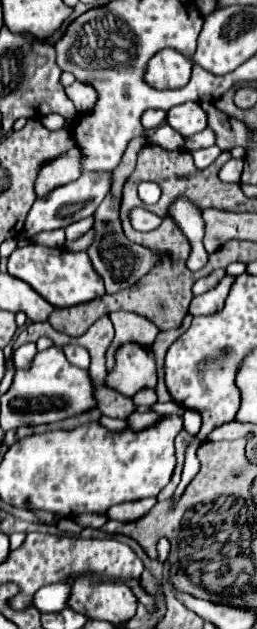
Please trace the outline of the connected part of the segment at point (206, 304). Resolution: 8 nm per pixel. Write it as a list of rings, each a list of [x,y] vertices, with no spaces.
[[[226,274],[216,288],[212,288],[200,296],[194,296],[190,302],[190,314],[192,316],[208,316],[208,314],[216,314],[218,310],[222,310],[224,300],[230,290],[230,284],[232,284],[232,276]]]

